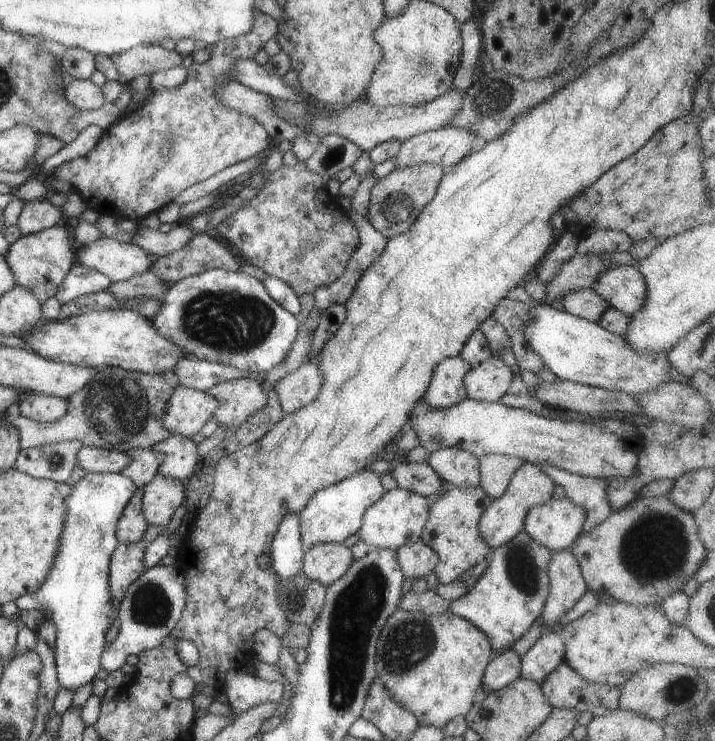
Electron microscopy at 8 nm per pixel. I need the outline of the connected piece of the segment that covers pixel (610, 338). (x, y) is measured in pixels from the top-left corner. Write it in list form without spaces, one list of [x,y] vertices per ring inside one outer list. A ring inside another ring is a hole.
[[[544,303],[531,305],[526,340],[534,354],[542,356],[546,367],[561,380],[632,395],[650,392],[671,381],[672,364],[666,353],[638,352],[624,340],[624,336],[604,330],[597,322],[571,316]]]

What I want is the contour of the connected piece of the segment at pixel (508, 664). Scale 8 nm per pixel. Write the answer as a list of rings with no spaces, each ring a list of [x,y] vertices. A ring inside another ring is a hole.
[[[512,649],[501,652],[491,658],[486,666],[479,695],[488,696],[491,692],[508,686],[519,677],[521,677],[520,656]]]

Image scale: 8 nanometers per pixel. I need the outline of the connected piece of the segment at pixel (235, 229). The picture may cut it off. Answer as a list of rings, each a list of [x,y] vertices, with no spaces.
[[[304,161],[294,166],[282,165],[265,182],[265,187],[250,200],[244,200],[238,210],[224,218],[216,233],[231,243],[243,262],[263,268],[271,277],[281,278],[300,297],[304,292],[313,294],[316,288],[335,282],[346,270],[346,264],[360,245],[358,228],[345,211],[345,203],[332,196],[320,174],[308,170]]]

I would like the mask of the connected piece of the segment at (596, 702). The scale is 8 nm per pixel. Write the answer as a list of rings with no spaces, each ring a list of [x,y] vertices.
[[[562,662],[542,683],[542,691],[552,708],[568,708],[592,713],[593,717],[618,709],[620,688],[588,683]]]

